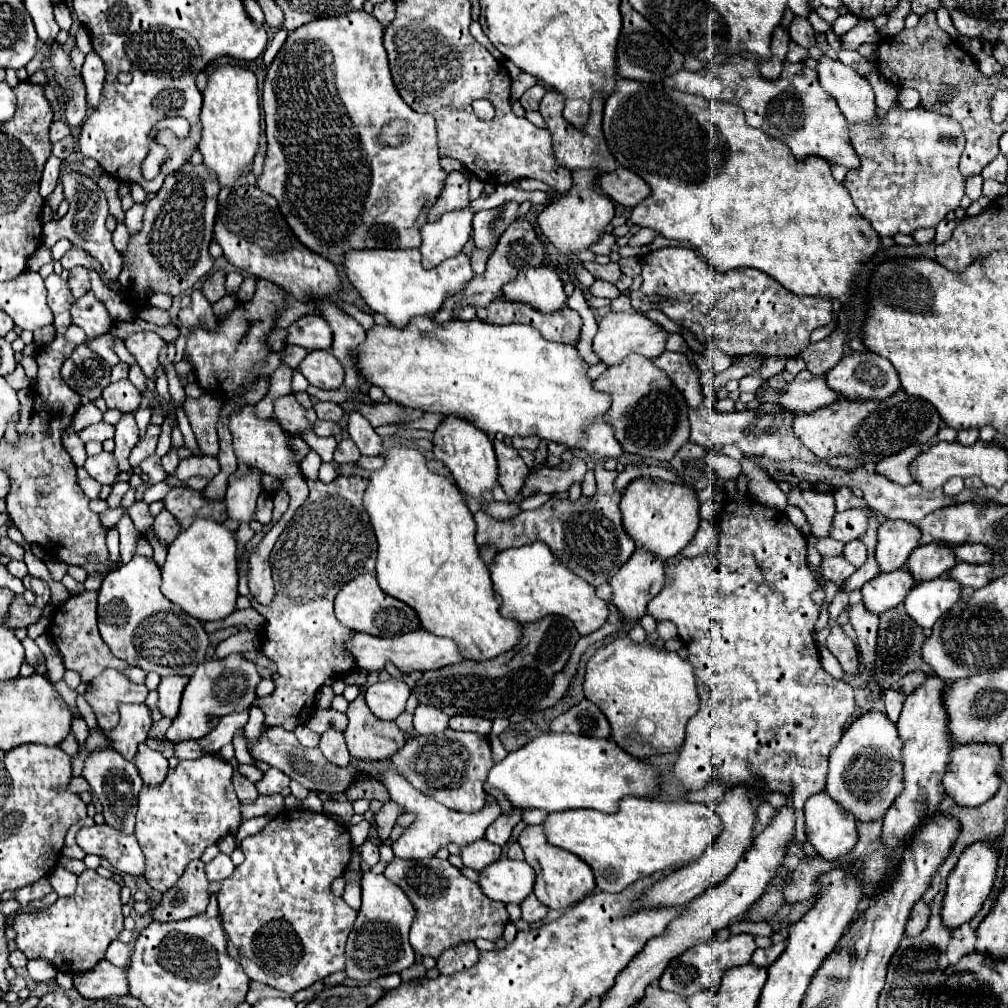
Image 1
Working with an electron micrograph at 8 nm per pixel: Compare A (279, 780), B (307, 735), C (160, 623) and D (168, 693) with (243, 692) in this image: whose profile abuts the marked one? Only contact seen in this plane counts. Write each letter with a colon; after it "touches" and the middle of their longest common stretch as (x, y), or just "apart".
A: apart
B: apart
C: touches (196, 667)
D: touches (181, 698)

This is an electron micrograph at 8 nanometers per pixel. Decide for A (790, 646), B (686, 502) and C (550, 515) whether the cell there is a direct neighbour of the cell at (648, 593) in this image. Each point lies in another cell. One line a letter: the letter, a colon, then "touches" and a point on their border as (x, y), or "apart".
A: touches (655, 595)
B: touches (651, 554)
C: touches (622, 565)

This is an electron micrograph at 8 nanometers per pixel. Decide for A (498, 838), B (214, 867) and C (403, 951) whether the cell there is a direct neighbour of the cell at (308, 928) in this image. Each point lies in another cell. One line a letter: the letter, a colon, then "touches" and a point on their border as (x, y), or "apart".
A: apart
B: touches (229, 875)
C: touches (346, 940)

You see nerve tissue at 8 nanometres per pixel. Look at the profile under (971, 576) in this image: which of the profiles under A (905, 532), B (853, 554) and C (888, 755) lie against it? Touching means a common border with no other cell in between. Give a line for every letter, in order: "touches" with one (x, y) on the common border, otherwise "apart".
A: apart
B: apart
C: apart

